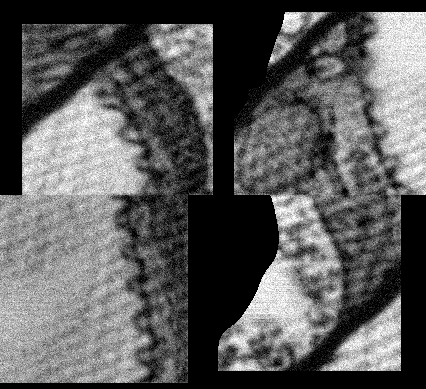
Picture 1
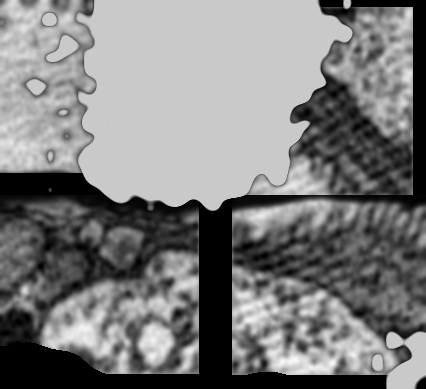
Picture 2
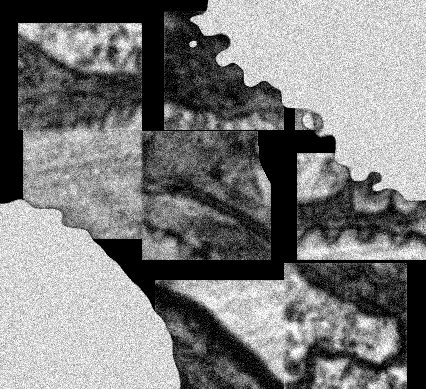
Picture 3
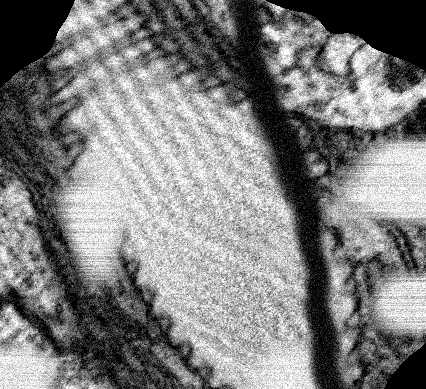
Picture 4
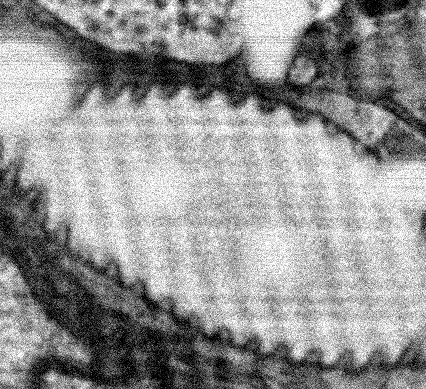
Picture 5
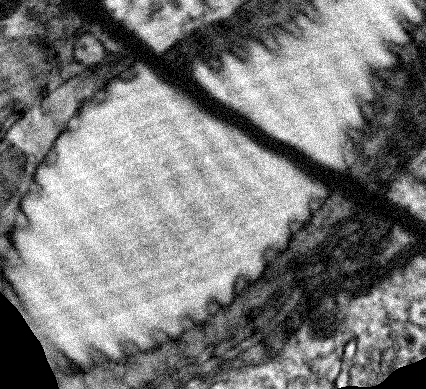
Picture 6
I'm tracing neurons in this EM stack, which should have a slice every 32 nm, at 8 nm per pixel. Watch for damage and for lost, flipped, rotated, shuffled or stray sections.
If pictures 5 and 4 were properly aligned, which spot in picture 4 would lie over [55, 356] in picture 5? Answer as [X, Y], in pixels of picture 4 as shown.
[24, 292]

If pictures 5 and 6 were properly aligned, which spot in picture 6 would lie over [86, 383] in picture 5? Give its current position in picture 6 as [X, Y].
[387, 285]

